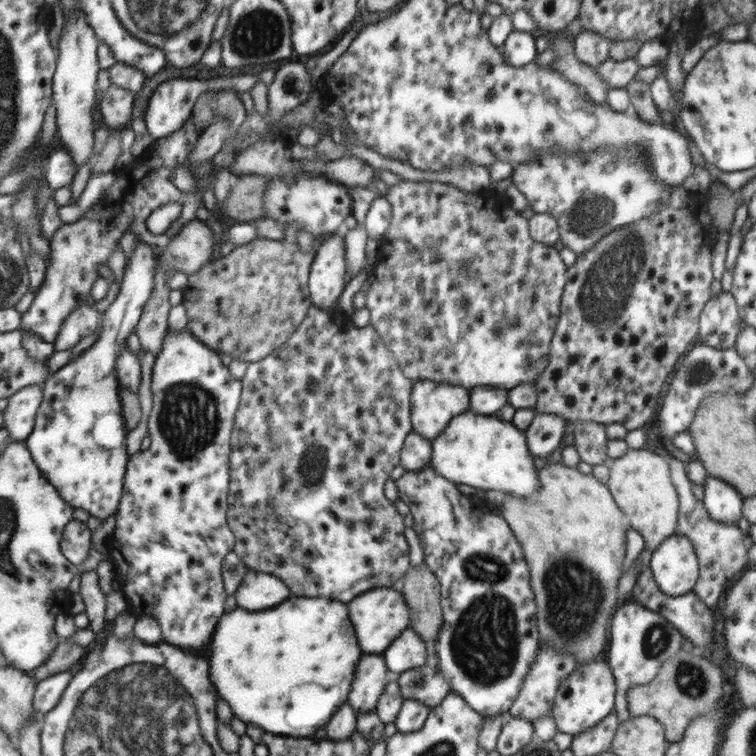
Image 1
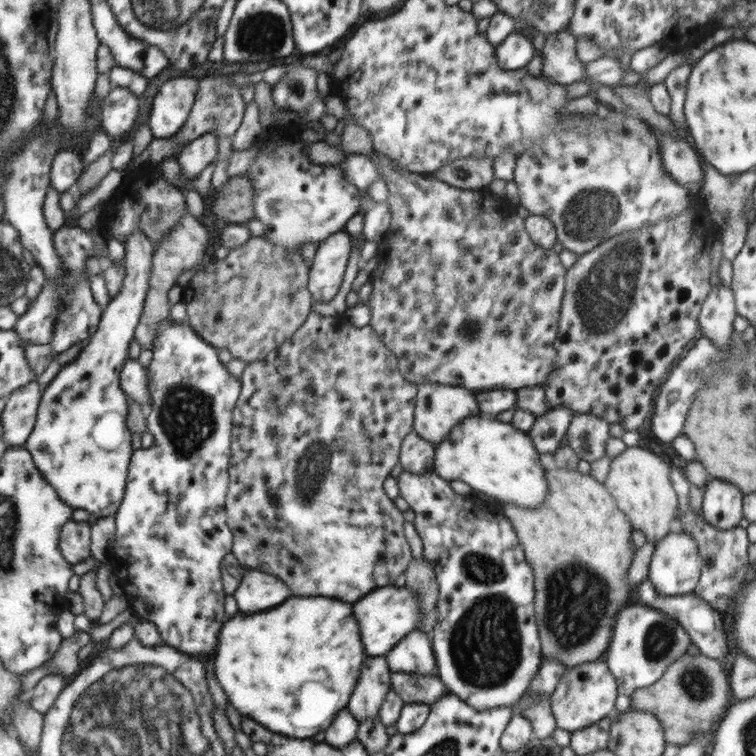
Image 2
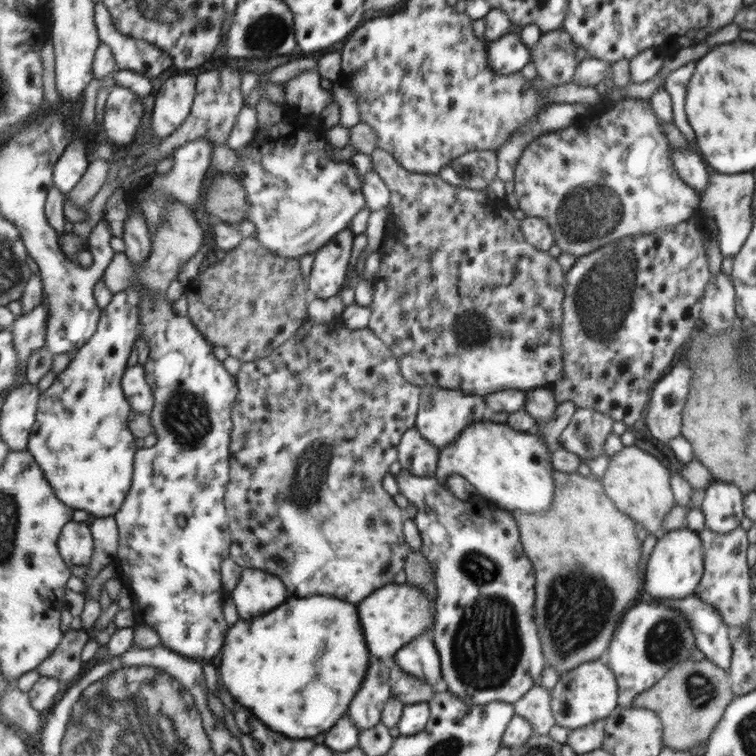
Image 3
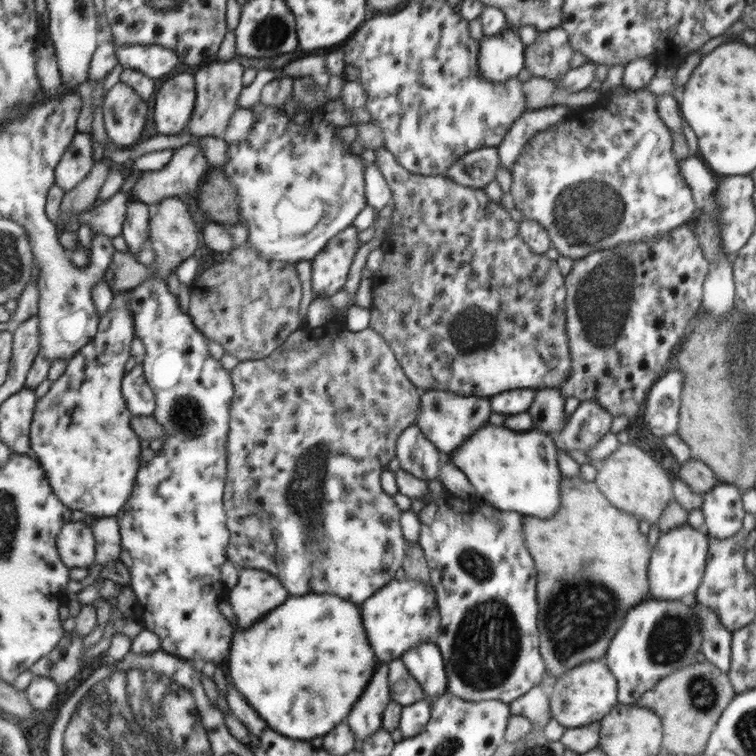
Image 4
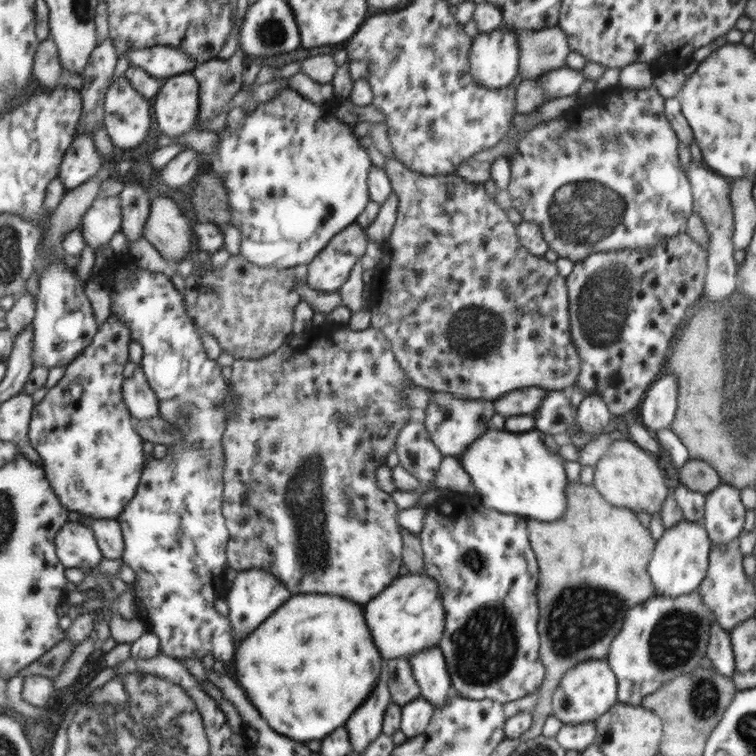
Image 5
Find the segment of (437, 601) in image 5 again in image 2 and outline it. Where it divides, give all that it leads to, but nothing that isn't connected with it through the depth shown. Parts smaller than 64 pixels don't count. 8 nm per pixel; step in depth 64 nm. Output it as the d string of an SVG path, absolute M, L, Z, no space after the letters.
M391 585L372 591L366 597L354 602L356 618L360 618L360 626L364 626L363 646L372 657L385 656L400 642L415 632L422 625L423 612L420 610L418 596L405 587Z

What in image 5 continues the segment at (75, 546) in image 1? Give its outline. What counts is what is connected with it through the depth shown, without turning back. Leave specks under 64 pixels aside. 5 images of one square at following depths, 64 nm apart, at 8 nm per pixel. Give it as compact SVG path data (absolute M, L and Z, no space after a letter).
M70 521L60 531L57 538L59 557L68 568L80 568L88 574L107 557L106 550L100 548L99 539L92 526Z

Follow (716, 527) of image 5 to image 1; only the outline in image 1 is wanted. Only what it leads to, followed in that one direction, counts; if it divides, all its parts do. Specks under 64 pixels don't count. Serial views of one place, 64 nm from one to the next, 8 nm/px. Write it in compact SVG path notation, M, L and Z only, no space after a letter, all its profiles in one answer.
M709 476L704 487L704 506L716 521L737 524L742 517L743 497L725 480Z

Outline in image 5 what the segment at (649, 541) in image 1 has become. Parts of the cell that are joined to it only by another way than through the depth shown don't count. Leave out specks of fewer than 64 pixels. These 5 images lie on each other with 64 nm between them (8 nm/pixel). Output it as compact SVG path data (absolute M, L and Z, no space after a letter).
M630 438L613 440L610 450L593 466L593 485L612 506L656 514L668 498L668 486L658 464Z

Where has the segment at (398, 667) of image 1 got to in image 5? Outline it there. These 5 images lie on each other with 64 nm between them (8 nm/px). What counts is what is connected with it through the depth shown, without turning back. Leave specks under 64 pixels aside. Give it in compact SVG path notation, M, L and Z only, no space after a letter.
M439 648L424 650L408 658L421 697L434 707L442 707L455 695L447 658Z

